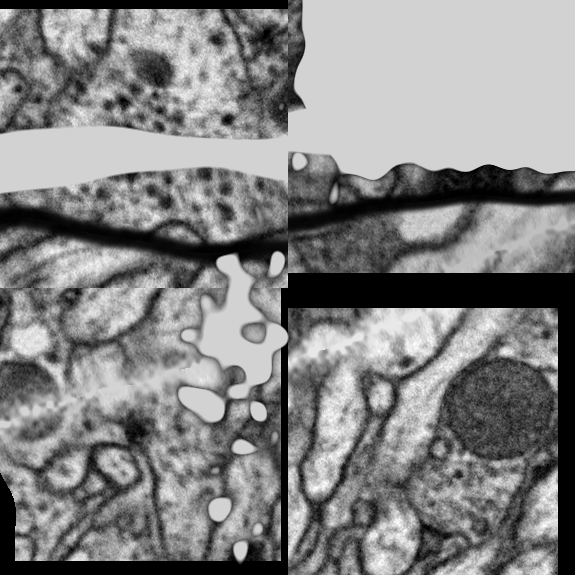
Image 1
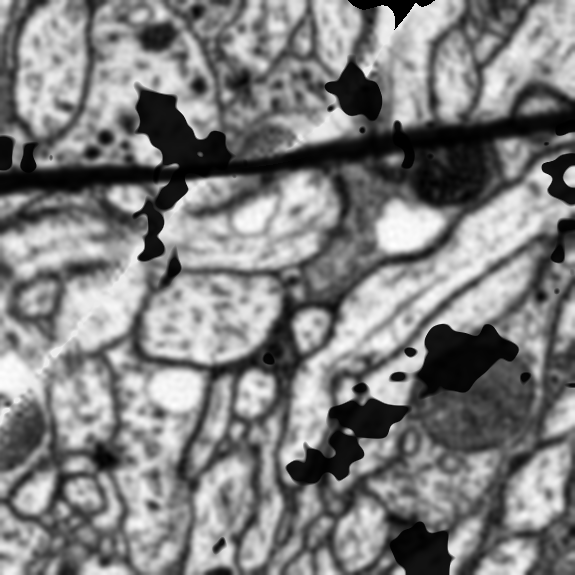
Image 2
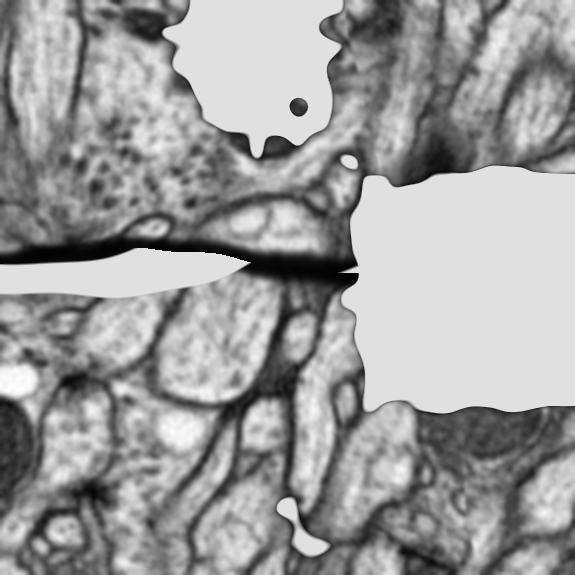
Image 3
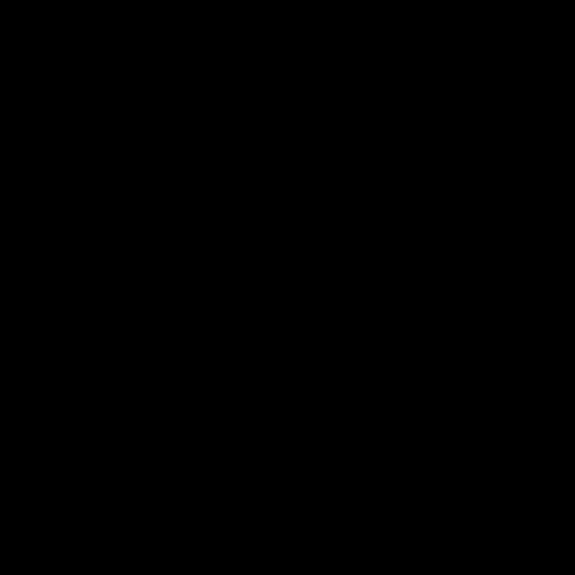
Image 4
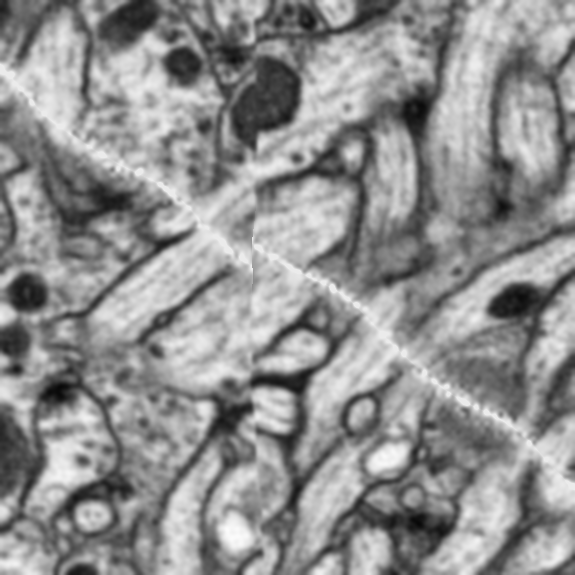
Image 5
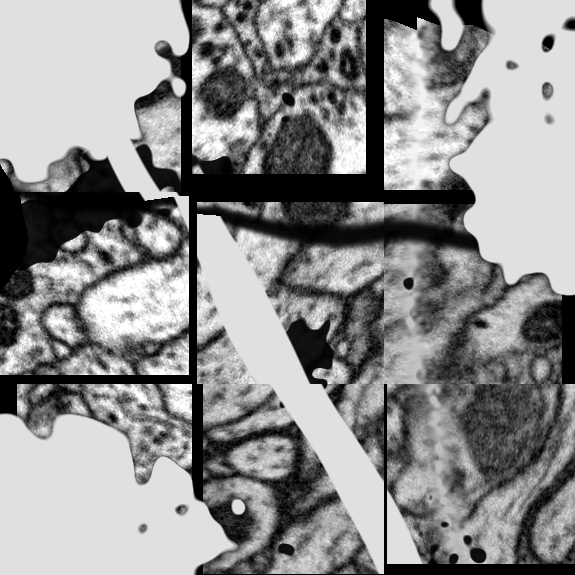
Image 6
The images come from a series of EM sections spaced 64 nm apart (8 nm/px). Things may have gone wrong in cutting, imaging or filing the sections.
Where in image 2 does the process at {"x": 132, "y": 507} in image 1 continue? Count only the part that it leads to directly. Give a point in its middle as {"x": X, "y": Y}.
{"x": 104, "y": 523}

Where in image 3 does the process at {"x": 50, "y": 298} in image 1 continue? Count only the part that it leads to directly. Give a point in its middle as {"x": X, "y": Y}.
{"x": 63, "y": 324}

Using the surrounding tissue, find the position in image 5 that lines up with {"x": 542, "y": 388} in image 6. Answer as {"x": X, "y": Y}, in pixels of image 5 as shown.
{"x": 498, "y": 372}

